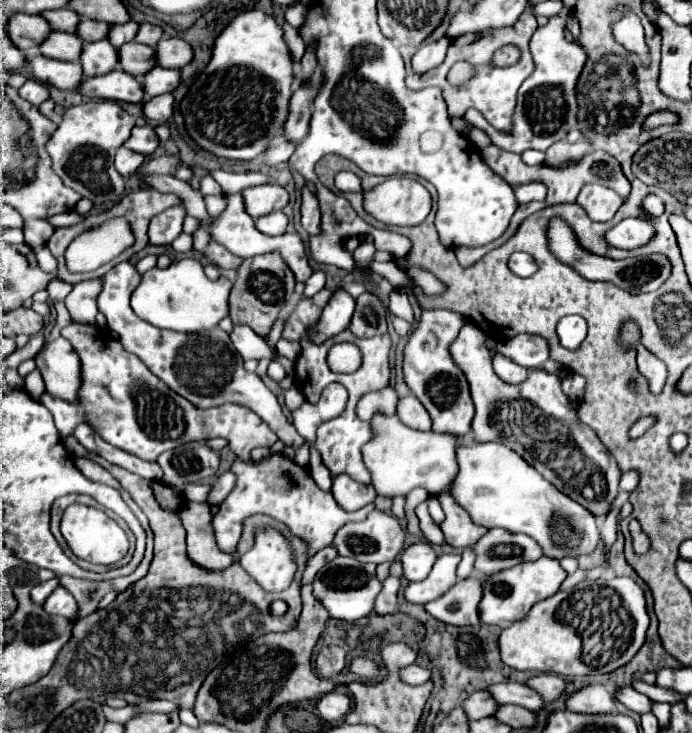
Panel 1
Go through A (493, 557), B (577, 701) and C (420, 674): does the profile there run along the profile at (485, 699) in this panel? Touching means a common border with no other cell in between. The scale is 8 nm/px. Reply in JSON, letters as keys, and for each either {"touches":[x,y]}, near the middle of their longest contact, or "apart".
{"A":"apart","B":"apart","C":"apart"}

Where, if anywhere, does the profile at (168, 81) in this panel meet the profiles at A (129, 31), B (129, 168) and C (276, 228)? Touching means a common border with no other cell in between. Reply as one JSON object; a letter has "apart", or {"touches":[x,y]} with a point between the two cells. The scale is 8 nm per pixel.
{"A":"apart","B":"apart","C":"apart"}

